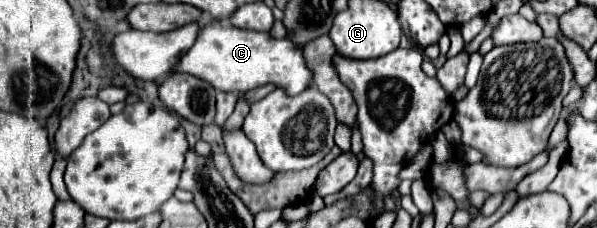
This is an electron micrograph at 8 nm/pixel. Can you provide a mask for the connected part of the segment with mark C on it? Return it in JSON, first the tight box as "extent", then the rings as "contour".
{"extent":[172,19,312,95],"contour":[[[216,19],[208,21],[198,31],[196,43],[180,57],[172,71],[200,77],[218,91],[234,93],[250,91],[264,83],[276,83],[290,95],[298,95],[304,87],[312,85],[310,69],[306,69],[306,63],[302,61],[302,51],[298,51],[288,39],[274,39],[270,33],[238,29]]]}

